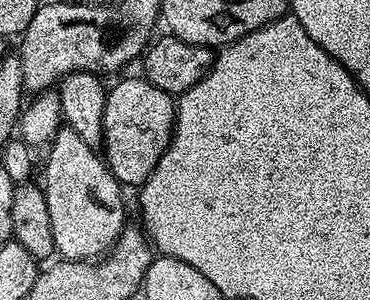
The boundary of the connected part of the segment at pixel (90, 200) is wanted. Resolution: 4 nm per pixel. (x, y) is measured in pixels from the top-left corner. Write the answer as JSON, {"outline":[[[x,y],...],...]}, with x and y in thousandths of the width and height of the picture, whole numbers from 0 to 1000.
{"outline":[[[184,423],[157,430],[127,507],[132,527],[122,537],[116,627],[127,663],[127,703],[138,703],[146,827],[173,867],[249,873],[289,847],[341,763],[338,657],[327,647],[332,620],[295,567],[281,520],[235,477],[224,477],[224,463],[200,430]]]}

